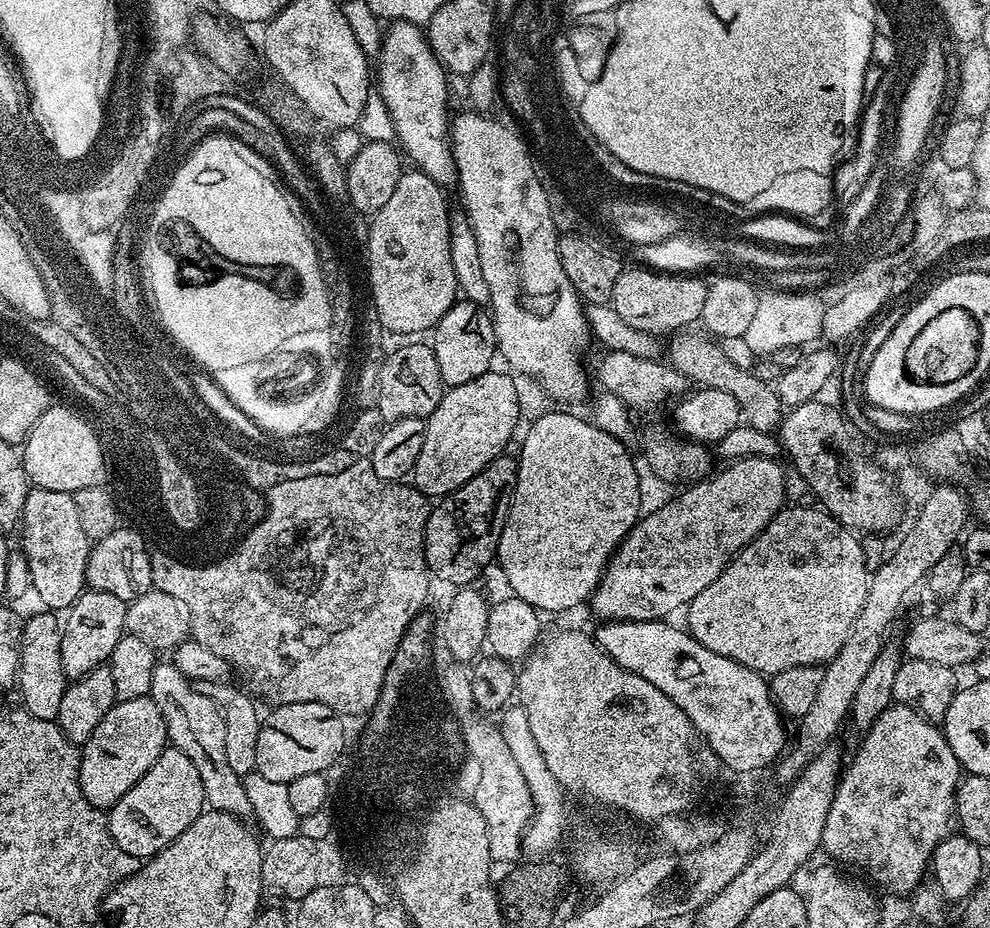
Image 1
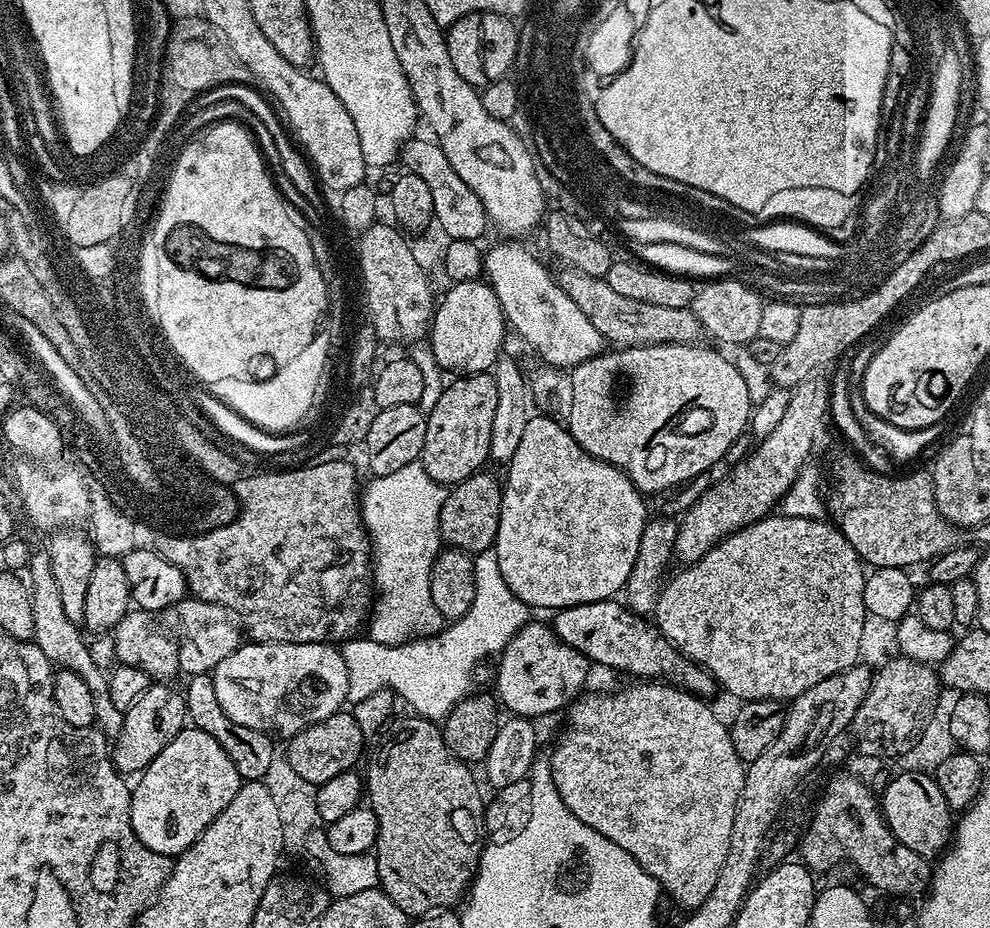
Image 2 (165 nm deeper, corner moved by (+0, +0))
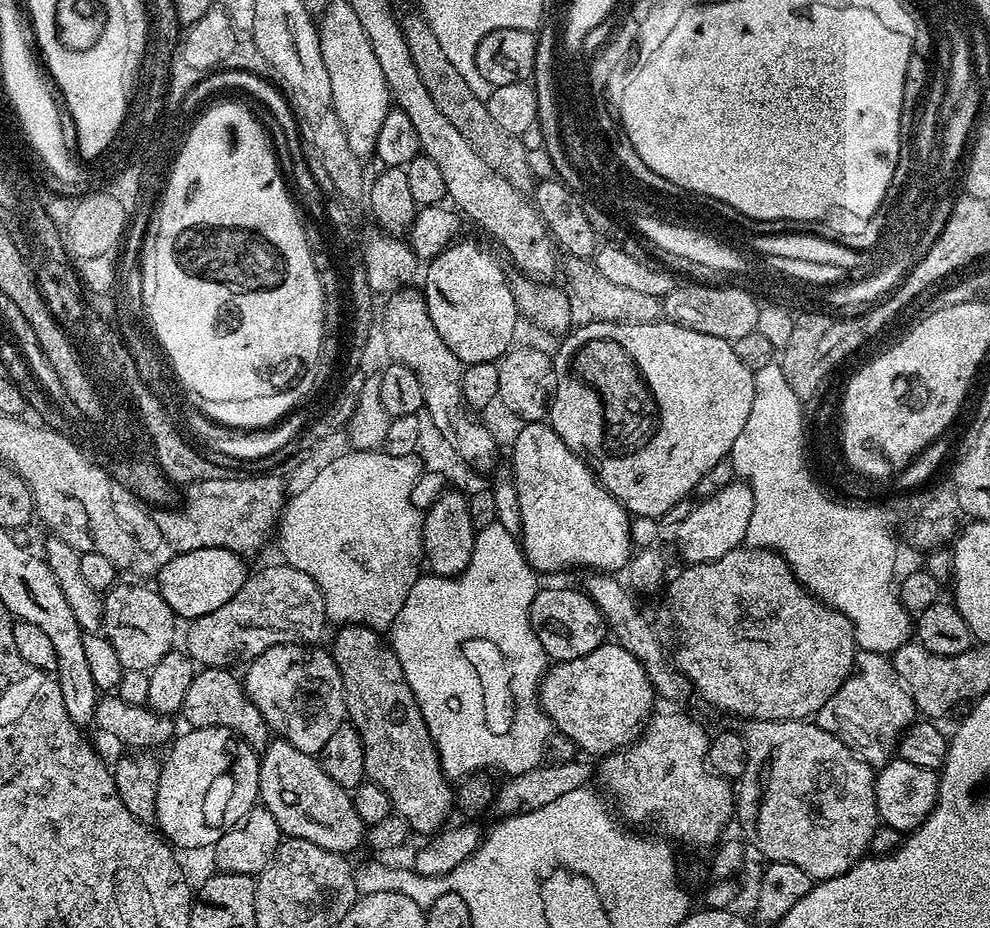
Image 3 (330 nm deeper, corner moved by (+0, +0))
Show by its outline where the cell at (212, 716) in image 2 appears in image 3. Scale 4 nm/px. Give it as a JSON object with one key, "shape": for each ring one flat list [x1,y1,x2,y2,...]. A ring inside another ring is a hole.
{"shape":[[201,667,197,671,194,682,190,682,190,690,186,690,182,717,189,729,193,728,225,728,230,730,235,736,245,740,248,745,258,754,268,749,270,739,270,729,266,718,250,702,248,695,244,693,244,686,239,675,236,676,227,667,210,668]]}

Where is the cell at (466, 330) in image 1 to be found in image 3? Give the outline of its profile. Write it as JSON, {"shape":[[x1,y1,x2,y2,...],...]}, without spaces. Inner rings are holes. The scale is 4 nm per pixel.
{"shape":[[451,243,427,266,428,273,423,273,424,288,422,295,428,306,428,313,442,336,442,342,454,350,461,364,490,364,499,361,513,347,514,337,518,331,518,311,512,285,504,272,492,261,488,252,483,252,476,244]]}

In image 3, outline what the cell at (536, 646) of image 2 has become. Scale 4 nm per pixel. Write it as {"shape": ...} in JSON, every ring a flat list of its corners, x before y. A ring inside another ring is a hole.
{"shape":[[605,642,582,658,553,663,545,671,538,693,540,711,584,751,581,753,592,758,627,748,653,711,652,700,654,693,646,670,634,654,615,642]]}

